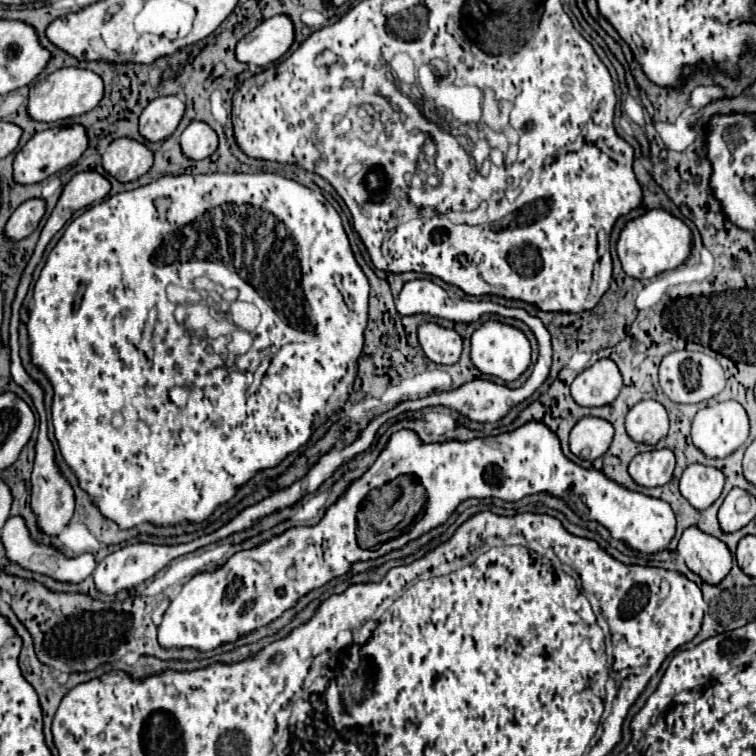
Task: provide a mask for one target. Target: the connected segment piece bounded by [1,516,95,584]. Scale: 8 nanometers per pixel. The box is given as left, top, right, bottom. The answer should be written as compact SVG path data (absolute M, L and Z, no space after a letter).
M13 516L5 522L3 530L1 530L1 542L3 542L3 548L5 548L5 556L9 562L13 564L19 564L21 568L25 570L31 570L31 572L37 572L37 574L45 574L57 582L69 582L69 584L79 584L83 582L87 576L91 576L93 568L95 568L95 558L91 554L81 554L77 558L67 558L59 552L55 552L53 548L49 546L37 546L33 542L33 538L29 536L29 530L25 528L25 522L23 518L19 516Z

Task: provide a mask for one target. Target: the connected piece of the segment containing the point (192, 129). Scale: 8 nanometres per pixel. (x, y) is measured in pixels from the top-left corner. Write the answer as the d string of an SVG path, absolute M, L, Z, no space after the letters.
M191 122L181 134L181 150L191 160L205 160L217 150L217 134L205 122Z

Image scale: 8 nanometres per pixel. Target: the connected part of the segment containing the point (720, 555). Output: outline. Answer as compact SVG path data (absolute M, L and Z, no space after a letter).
M695 526L683 532L677 548L687 568L701 576L701 580L707 584L719 584L731 570L733 558L729 548L715 536L709 536Z

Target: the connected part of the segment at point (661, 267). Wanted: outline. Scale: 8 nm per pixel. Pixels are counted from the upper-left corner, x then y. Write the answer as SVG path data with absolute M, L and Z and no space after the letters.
M659 208L659 210L645 212L643 216L639 216L637 220L631 220L623 228L617 242L617 252L621 258L623 270L633 278L643 280L681 266L691 256L691 246L693 246L693 234L689 226L683 220Z

